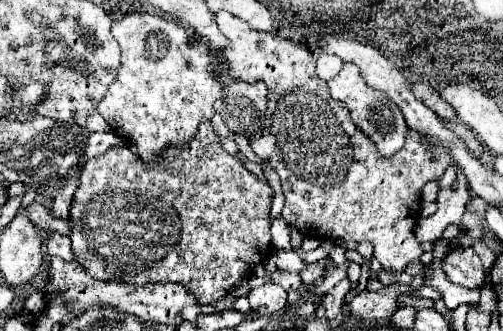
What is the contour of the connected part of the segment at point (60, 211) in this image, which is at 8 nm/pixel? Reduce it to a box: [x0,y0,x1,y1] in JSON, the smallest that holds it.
[52,178,78,218]

